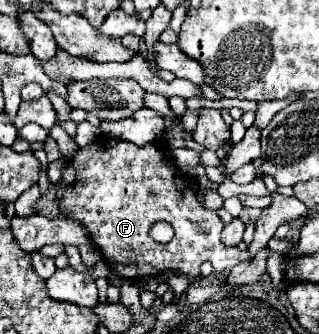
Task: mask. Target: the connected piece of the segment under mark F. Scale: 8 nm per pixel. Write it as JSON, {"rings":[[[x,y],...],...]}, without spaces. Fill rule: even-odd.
{"rings":[[[102,136],[94,144],[80,148],[72,158],[66,158],[62,180],[50,184],[50,190],[36,200],[34,214],[80,222],[110,268],[122,268],[122,278],[144,278],[158,276],[164,270],[178,270],[194,284],[202,278],[200,266],[204,262],[210,262],[216,272],[224,272],[254,258],[250,252],[222,244],[222,220],[216,212],[202,208],[196,182],[180,172],[170,154],[158,148],[158,144],[136,146]],[[158,220],[174,228],[174,238],[168,244],[158,244],[148,236],[148,230]]]}

